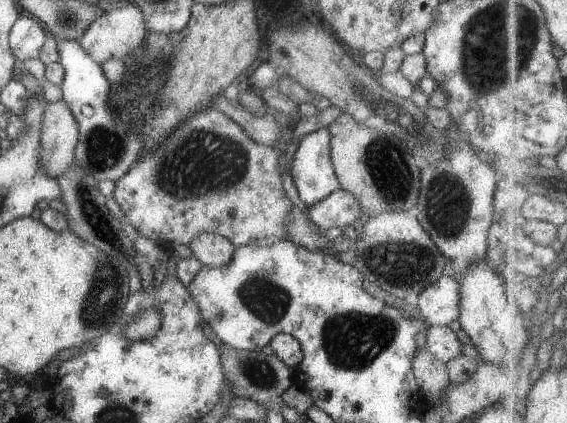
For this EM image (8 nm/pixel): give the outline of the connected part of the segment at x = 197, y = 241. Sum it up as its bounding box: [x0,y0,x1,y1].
[187,233,235,267]

